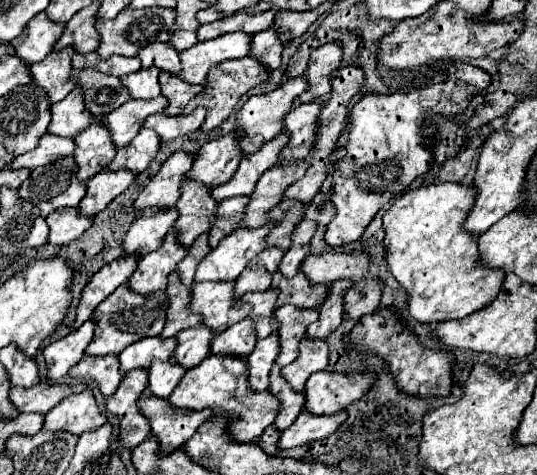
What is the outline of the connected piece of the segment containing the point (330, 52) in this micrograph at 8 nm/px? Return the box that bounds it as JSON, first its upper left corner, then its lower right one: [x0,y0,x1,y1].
[296,42,342,104]

